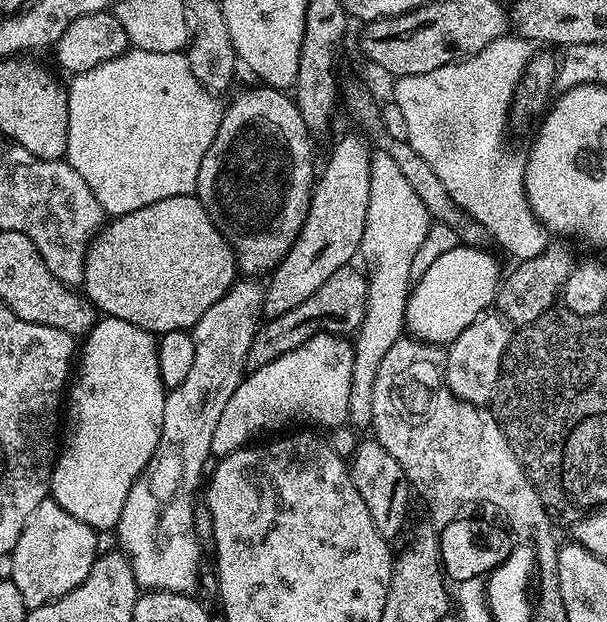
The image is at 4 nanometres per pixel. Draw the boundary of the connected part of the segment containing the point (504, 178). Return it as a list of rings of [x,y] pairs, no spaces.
[[[506,33],[500,39],[495,39],[494,41],[490,41],[490,45],[486,45],[486,49],[482,49],[480,52],[477,53],[477,55],[470,56],[469,59],[459,59],[458,62],[456,63],[451,63],[450,65],[442,65],[442,69],[430,69],[430,73],[418,73],[417,75],[399,76],[399,78],[397,78],[395,82],[393,82],[396,84],[394,84],[392,87],[392,95],[391,95],[391,98],[398,105],[398,109],[402,109],[402,114],[406,121],[406,133],[408,134],[407,142],[412,144],[412,148],[414,148],[414,150],[418,152],[418,154],[420,154],[420,156],[422,157],[422,161],[426,161],[426,165],[428,165],[430,169],[434,171],[434,173],[438,177],[438,181],[442,181],[442,185],[444,186],[444,188],[446,188],[446,190],[448,190],[448,195],[452,198],[452,202],[455,203],[456,206],[459,207],[460,210],[464,212],[464,214],[470,216],[471,219],[473,219],[476,223],[481,223],[482,226],[484,227],[485,232],[487,232],[487,234],[491,236],[491,238],[493,235],[493,237],[496,238],[498,242],[500,242],[501,247],[508,254],[513,255],[514,257],[513,260],[516,260],[516,261],[519,261],[522,259],[529,259],[530,257],[538,257],[538,253],[542,253],[543,251],[545,251],[550,242],[550,232],[548,228],[545,227],[544,224],[541,223],[540,220],[536,218],[536,214],[532,212],[532,207],[528,203],[528,198],[526,197],[526,193],[524,192],[525,160],[521,158],[521,156],[519,159],[519,157],[516,156],[515,153],[512,152],[510,148],[508,148],[508,143],[506,140],[504,140],[504,130],[506,130],[508,127],[508,111],[511,112],[513,110],[512,92],[515,91],[517,87],[519,87],[520,78],[524,76],[524,70],[526,69],[526,65],[532,59],[533,54],[534,54],[534,47],[533,47],[533,44],[529,42],[529,40],[519,38],[515,34],[512,34],[512,33]]]

